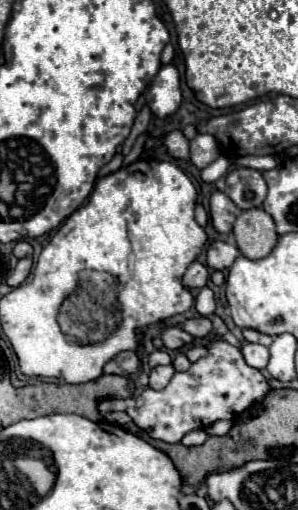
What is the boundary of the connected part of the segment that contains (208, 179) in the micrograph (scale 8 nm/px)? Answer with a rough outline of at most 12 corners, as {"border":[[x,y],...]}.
{"border":[[220,156],[200,176],[206,184],[216,182],[228,168],[230,158]]}

